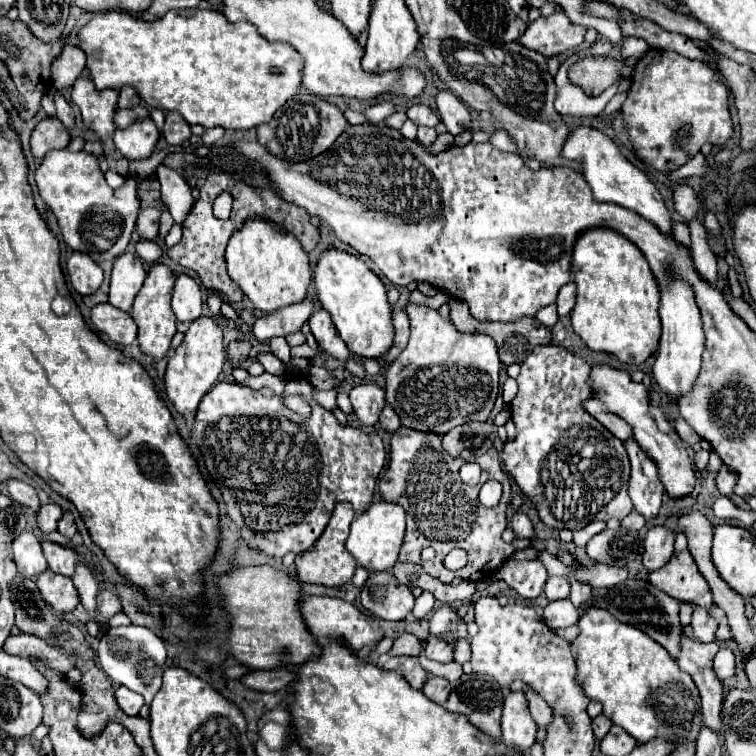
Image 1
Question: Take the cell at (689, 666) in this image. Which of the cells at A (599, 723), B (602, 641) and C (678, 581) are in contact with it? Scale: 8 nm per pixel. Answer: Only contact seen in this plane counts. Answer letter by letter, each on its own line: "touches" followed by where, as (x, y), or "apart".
A: apart
B: touches (696, 686)
C: apart

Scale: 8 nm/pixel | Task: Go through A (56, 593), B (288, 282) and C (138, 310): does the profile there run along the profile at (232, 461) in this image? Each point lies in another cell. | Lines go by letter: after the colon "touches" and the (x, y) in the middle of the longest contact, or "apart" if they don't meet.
A: apart
B: apart
C: apart

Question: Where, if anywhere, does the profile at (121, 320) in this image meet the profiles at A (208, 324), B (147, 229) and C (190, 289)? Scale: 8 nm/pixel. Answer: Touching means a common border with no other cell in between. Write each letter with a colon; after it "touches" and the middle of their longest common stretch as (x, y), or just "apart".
A: apart
B: apart
C: apart

